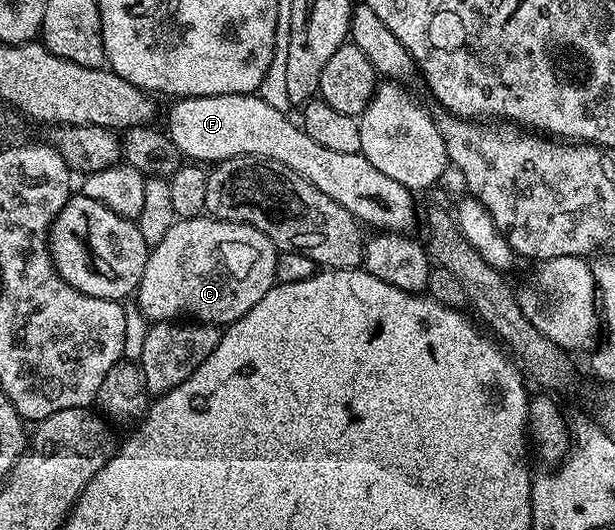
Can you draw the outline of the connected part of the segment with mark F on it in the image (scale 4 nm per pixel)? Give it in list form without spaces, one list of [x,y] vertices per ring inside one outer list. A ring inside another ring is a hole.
[[[258,94],[249,95],[210,95],[209,97],[189,97],[188,99],[176,98],[175,103],[167,111],[167,124],[165,130],[167,136],[177,145],[180,156],[198,161],[200,164],[218,165],[225,159],[252,155],[258,159],[272,159],[305,177],[325,197],[333,197],[337,205],[341,205],[360,224],[375,227],[379,231],[410,232],[415,223],[415,199],[416,196],[401,181],[393,181],[393,177],[385,177],[381,169],[373,169],[373,165],[361,153],[337,153],[334,149],[325,149],[325,145],[317,145],[305,133],[298,122],[290,118],[290,114],[273,109]]]

